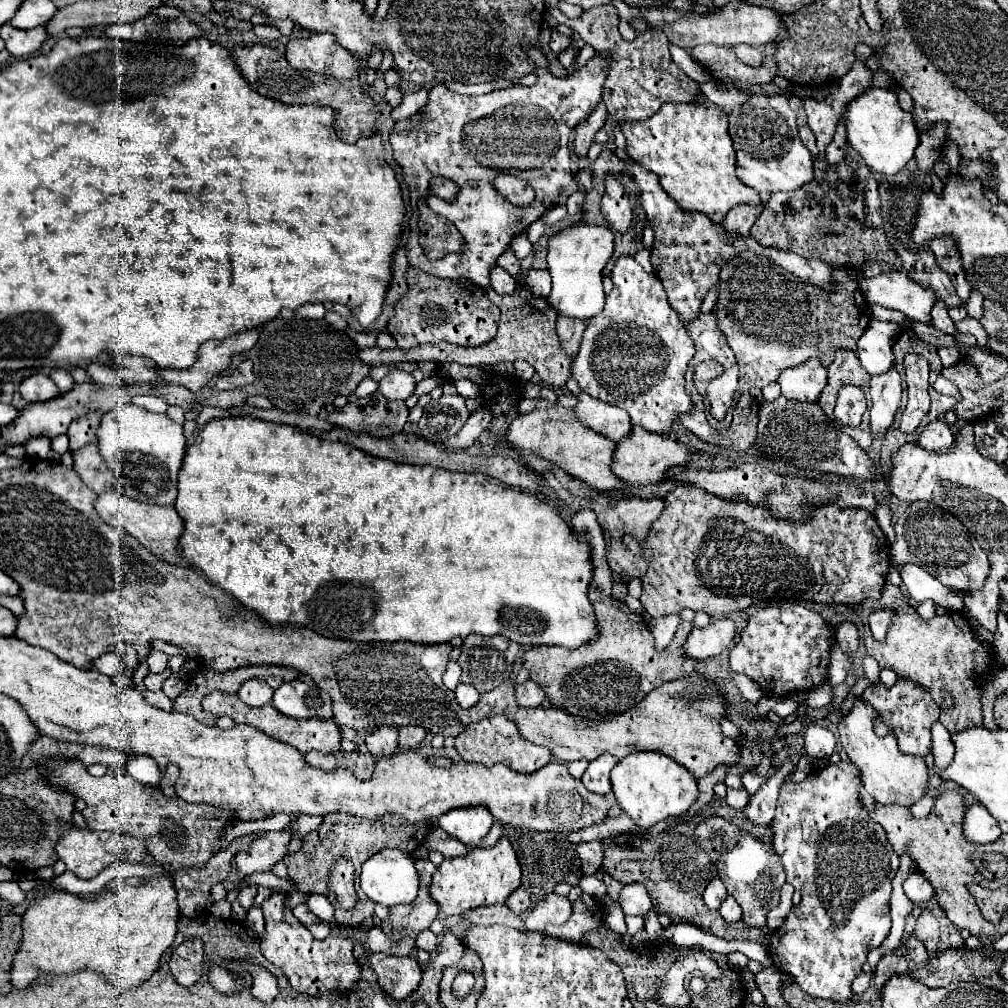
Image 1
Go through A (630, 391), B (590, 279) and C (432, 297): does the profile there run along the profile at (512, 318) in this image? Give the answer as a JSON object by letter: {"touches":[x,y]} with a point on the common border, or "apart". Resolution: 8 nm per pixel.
{"A":{"touches":[570,367]},"B":{"touches":[551,306]},"C":{"touches":[458,344]}}

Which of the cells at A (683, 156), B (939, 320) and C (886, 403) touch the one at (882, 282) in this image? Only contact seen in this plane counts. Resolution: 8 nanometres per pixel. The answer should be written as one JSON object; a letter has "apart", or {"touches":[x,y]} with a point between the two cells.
{"A":"apart","B":{"touches":[930,313]},"C":"apart"}

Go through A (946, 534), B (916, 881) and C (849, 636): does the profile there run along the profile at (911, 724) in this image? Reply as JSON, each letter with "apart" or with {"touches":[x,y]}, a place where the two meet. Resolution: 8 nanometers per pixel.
{"A":"apart","B":"apart","C":"apart"}

